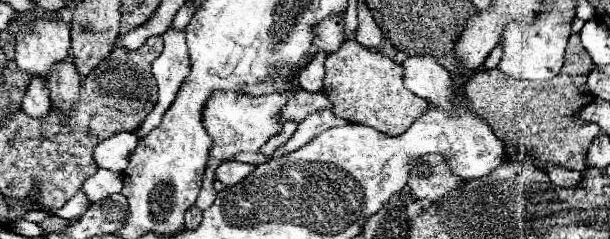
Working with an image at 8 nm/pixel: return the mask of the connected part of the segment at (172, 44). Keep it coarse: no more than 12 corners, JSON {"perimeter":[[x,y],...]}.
{"perimeter":[[184,30],[162,34],[152,64],[158,102],[135,131],[143,138],[160,125],[190,70]]}

